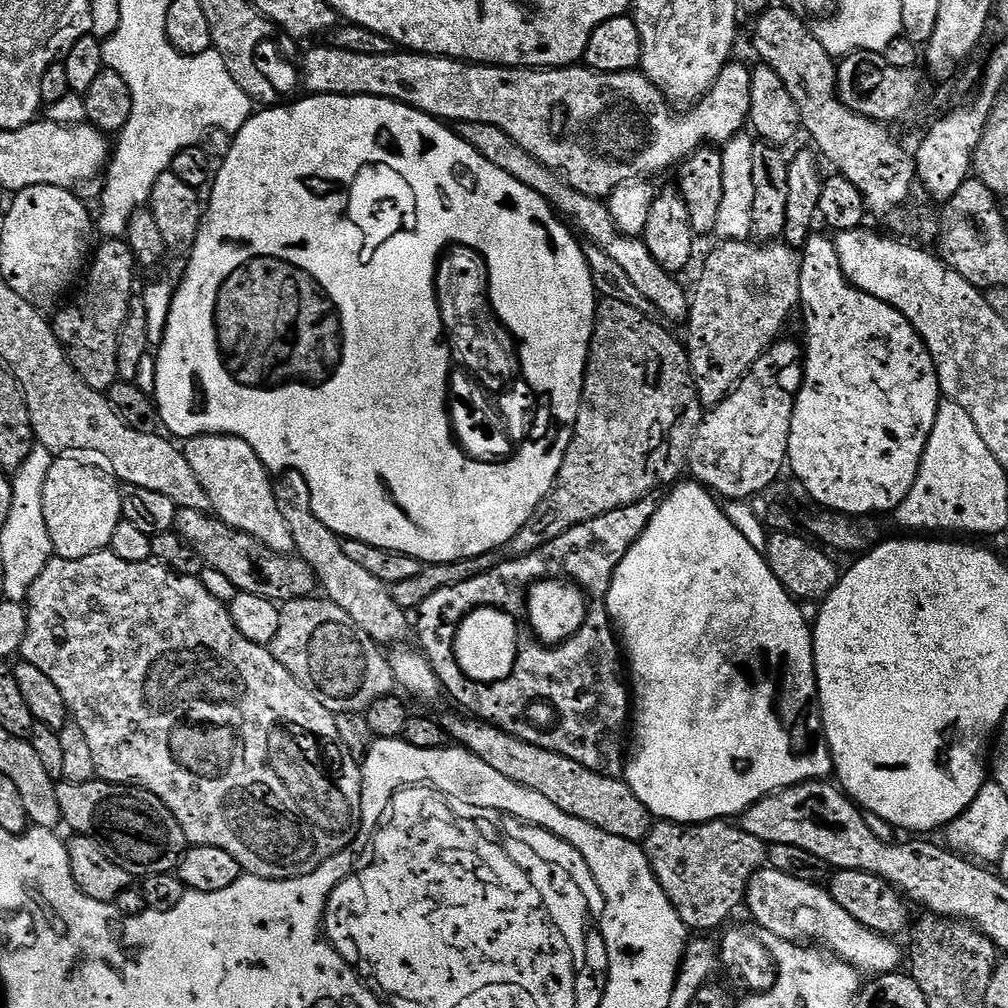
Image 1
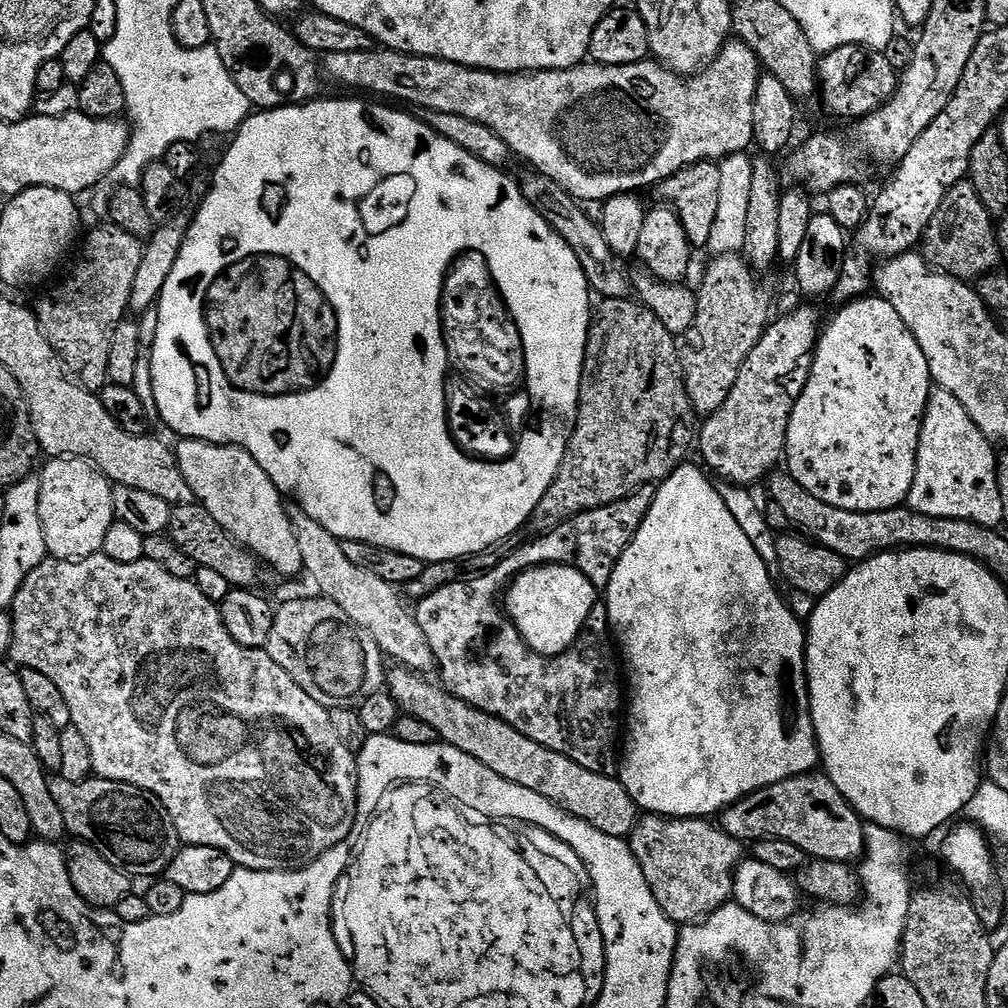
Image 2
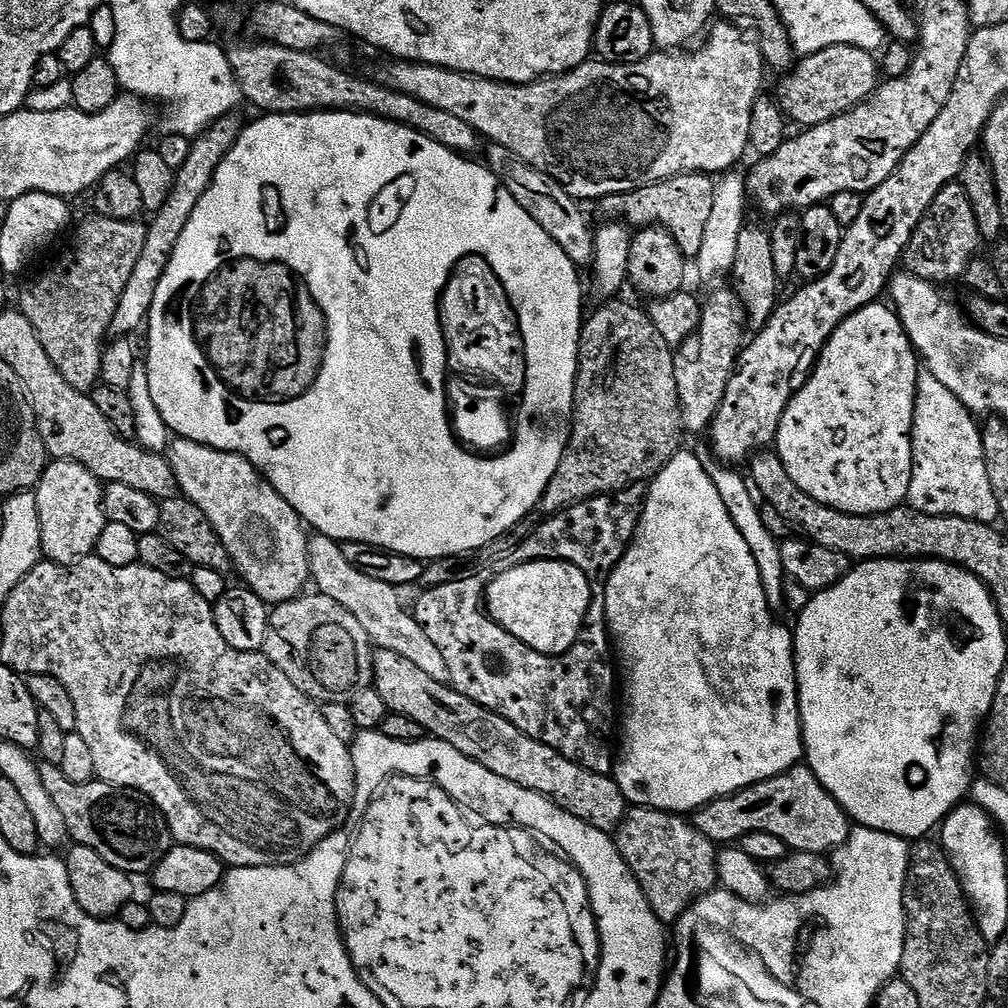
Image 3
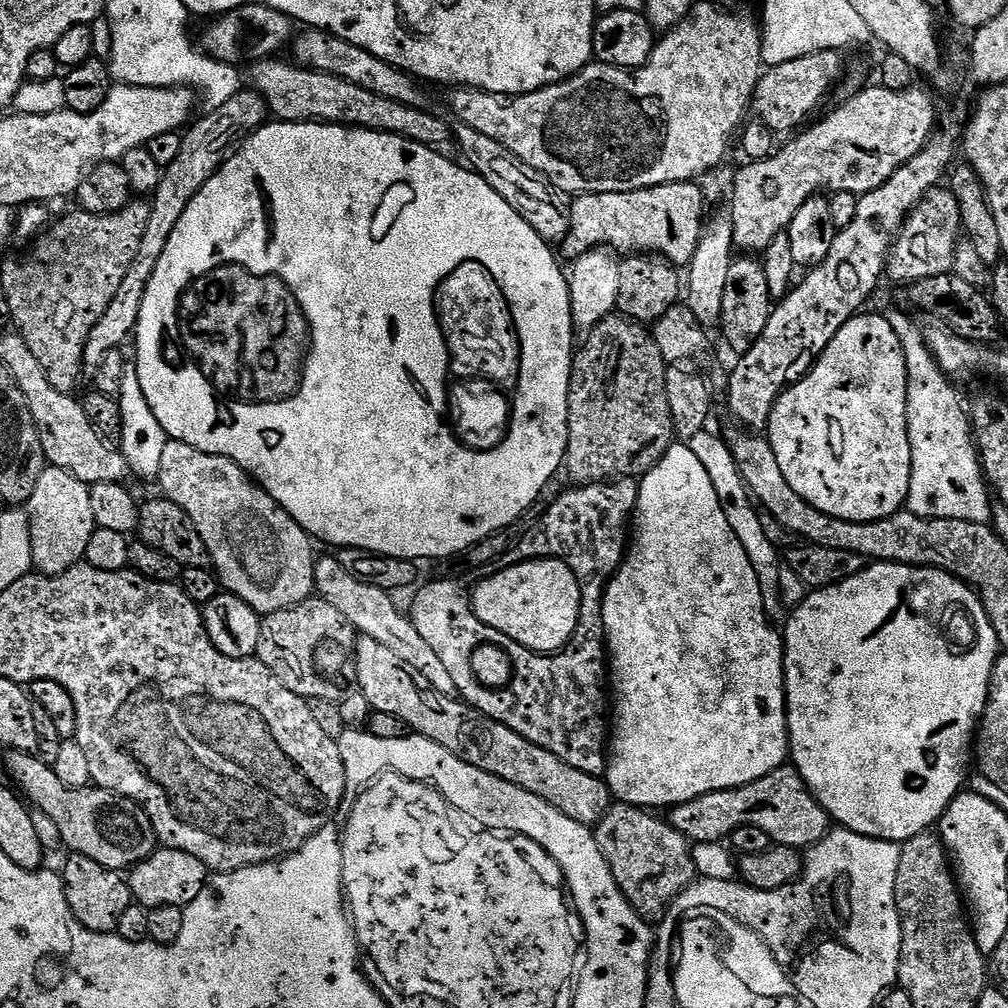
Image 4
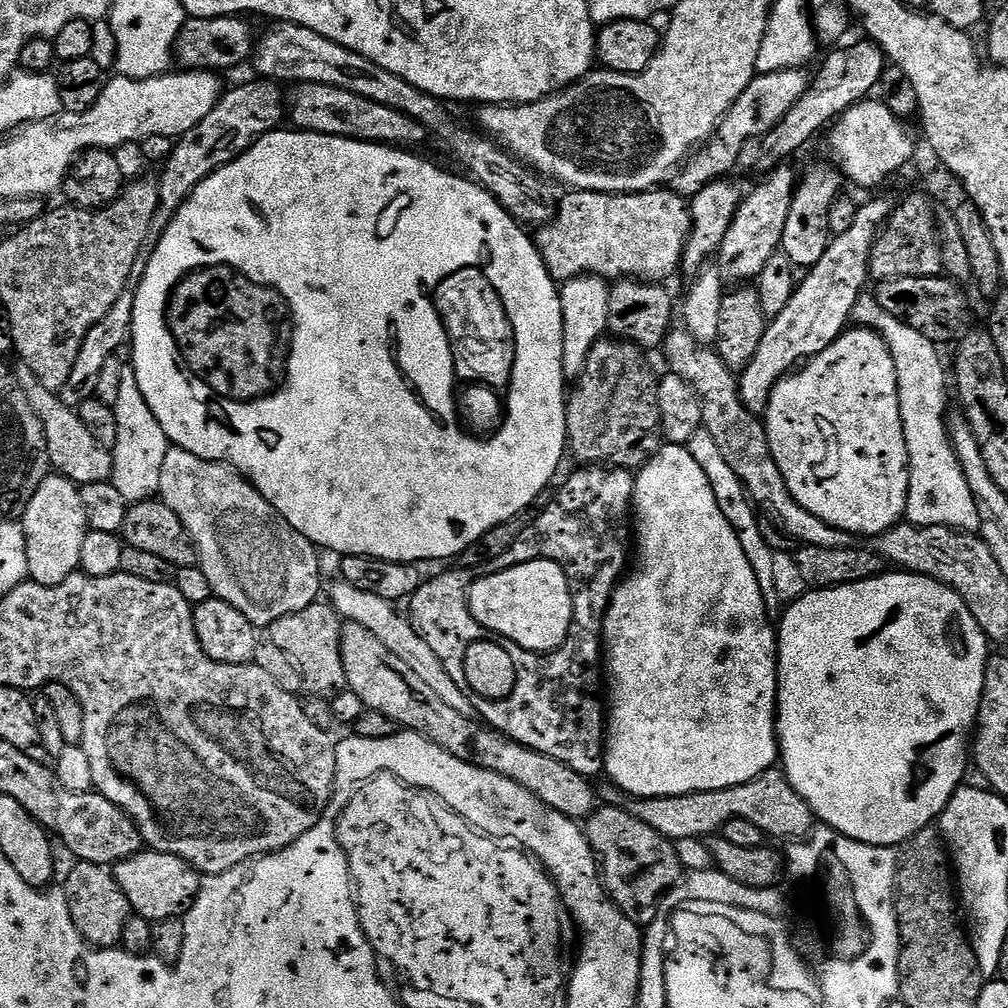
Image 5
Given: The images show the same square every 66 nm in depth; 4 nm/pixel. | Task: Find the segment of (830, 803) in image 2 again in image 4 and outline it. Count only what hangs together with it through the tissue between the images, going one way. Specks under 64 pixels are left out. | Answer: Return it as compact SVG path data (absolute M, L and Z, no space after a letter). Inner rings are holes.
M795 766L776 768L749 784L702 794L690 802L675 805L670 812L670 823L693 845L721 843L742 826L758 826L758 830L766 830L773 845L807 850L830 831L828 812L808 789Z

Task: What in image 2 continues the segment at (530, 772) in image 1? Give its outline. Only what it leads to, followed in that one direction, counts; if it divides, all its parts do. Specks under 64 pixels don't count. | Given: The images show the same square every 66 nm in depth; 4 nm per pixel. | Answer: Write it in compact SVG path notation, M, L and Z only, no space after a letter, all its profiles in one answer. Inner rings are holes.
M396 666L393 669L393 672L391 669L387 673L386 690L392 695L394 702L398 702L403 715L413 716L421 719L422 722L429 723L434 730L438 730L443 743L462 750L462 754L470 754L470 758L482 762L482 766L486 766L486 770L494 770L494 774L514 782L526 790L534 790L534 794L542 794L542 798L554 802L554 806L558 806L564 812L569 812L574 818L582 818L582 822L590 822L590 826L611 836L631 837L638 823L638 809L634 798L630 798L630 794L626 794L626 790L616 776L594 774L594 770L586 770L586 766L578 766L578 762L526 738L518 730L514 730L514 726L470 706L439 683L431 684L428 678L421 673L413 672L412 669L403 666Z

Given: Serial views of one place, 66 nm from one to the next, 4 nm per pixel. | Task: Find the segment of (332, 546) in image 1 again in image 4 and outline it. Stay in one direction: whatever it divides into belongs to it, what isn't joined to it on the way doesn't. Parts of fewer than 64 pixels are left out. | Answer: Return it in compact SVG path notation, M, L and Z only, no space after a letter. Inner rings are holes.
M321 555L317 559L316 592L319 599L330 602L330 606L336 607L337 610L342 610L342 614L346 614L346 618L360 636L374 638L382 642L382 646L394 650L394 654L398 654L402 662L414 666L414 670L418 670L422 678L426 678L426 682L434 686L434 690L447 696L457 695L454 678L450 678L450 670L446 670L446 665L438 659L438 654L434 654L433 648L424 641L422 634L418 634L411 619L405 613L404 616L400 613L399 606L392 601L393 593L384 592L378 586L370 586L370 582L354 578L354 574L350 574L335 555Z

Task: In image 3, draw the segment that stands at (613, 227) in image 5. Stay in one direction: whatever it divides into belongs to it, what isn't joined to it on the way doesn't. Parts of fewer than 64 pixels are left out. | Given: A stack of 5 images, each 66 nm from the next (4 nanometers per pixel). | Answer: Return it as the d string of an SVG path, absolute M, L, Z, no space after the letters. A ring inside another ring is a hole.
M708 174L675 176L633 192L626 192L623 196L606 196L602 207L612 215L609 217L619 218L625 225L636 230L653 226L667 228L682 254L686 258L694 258L698 250L702 250L702 237L710 218L710 209L714 207L715 189L716 180Z

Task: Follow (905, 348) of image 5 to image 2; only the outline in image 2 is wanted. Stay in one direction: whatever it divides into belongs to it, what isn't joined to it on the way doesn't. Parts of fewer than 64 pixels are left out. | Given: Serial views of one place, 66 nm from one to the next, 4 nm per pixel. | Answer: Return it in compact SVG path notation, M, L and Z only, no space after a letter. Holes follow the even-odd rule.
M933 391L922 422L916 473L907 507L930 518L958 518L978 526L999 529L1006 518L1002 514L1002 494L998 494L998 456L992 453L992 448L993 441L982 434L954 394Z

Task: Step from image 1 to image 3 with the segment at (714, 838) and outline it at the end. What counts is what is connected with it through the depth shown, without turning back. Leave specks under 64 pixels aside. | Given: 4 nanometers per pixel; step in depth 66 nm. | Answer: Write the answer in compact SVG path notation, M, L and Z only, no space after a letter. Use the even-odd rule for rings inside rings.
M629 807L620 827L615 829L614 839L616 849L619 850L628 869L634 874L634 878L640 883L640 889L646 894L652 913L665 926L675 925L680 916L696 900L717 887L717 845L706 839L683 815L674 812L659 812L656 808Z

